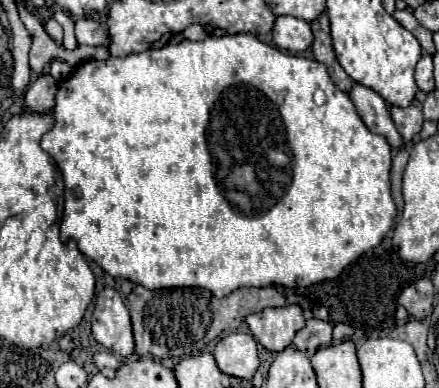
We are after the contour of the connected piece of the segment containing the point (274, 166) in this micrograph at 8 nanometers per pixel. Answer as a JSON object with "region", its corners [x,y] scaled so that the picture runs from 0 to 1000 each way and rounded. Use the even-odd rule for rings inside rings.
{"region":[[[538,85],[538,90],[510,90],[510,95],[469,95],[465,106],[415,106],[405,116],[374,116],[364,126],[337,126],[323,137],[305,137],[292,147],[246,147],[237,157],[219,157],[205,152],[196,162],[182,162],[169,188],[159,198],[150,198],[146,209],[132,214],[132,240],[128,240],[128,271],[118,281],[123,296],[123,322],[118,332],[96,353],[96,384],[105,394],[114,394],[123,405],[123,415],[132,420],[141,456],[146,456],[146,564],[141,564],[141,616],[169,616],[178,626],[182,652],[191,652],[196,662],[205,662],[210,673],[219,673],[241,704],[251,704],[255,714],[282,714],[301,729],[328,735],[337,745],[387,745],[387,740],[460,740],[474,745],[483,760],[492,765],[510,765],[519,755],[528,755],[542,740],[606,740],[606,735],[647,735],[647,740],[679,740],[679,735],[715,735],[729,724],[747,724],[770,714],[802,673],[811,673],[820,657],[829,657],[838,642],[866,631],[866,621],[875,616],[875,606],[888,595],[888,585],[897,580],[902,564],[902,528],[888,497],[888,425],[893,425],[893,384],[879,363],[875,348],[856,348],[847,343],[829,312],[820,307],[820,296],[811,291],[797,250],[788,240],[779,240],[774,229],[765,229],[765,219],[756,214],[747,183],[738,168],[729,168],[715,152],[688,147],[688,142],[665,142],[665,137],[642,137],[629,121],[615,121],[606,111],[597,111],[588,95],[565,90],[565,85]],[[715,250],[729,255],[729,271],[715,265]]]}

